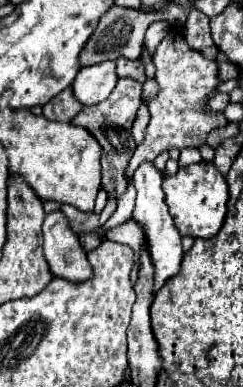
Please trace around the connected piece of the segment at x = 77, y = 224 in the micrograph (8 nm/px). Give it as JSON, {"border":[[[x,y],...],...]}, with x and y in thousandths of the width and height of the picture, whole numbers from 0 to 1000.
{"border":[[[457,509],[457,514],[440,519],[440,530],[432,530],[432,540],[424,540],[416,556],[333,550],[333,545],[317,545],[317,540],[292,535],[292,530],[251,530],[243,540],[251,540],[251,550],[276,561],[284,587],[292,587],[317,607],[342,607],[342,602],[366,602],[366,597],[416,587],[416,581],[465,556],[473,535],[481,535],[481,530],[473,530],[473,509]]]}

